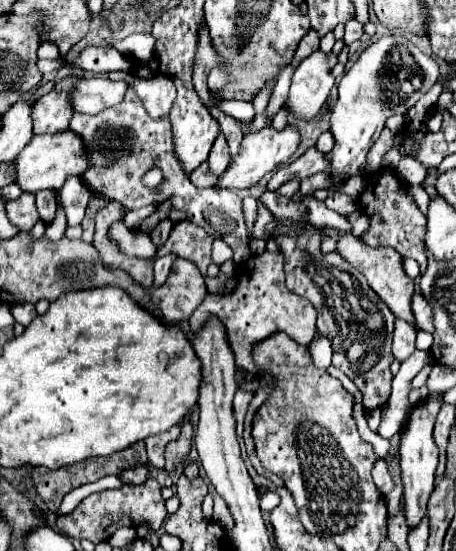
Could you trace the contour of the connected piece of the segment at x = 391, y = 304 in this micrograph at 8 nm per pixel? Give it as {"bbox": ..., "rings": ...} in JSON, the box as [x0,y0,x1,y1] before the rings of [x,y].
{"bbox":[324,228,414,324],"rings":[[[324,228],[324,236],[338,236],[338,246],[336,250],[354,266],[358,268],[370,288],[386,302],[386,306],[392,310],[392,314],[396,318],[404,318],[410,324],[414,324],[414,314],[412,314],[412,294],[414,294],[414,282],[412,278],[408,278],[408,274],[404,274],[404,266],[402,266],[402,256],[390,248],[390,246],[380,246],[380,248],[370,248],[364,242],[360,242],[360,238],[352,236],[352,234],[344,234],[340,230],[332,230],[332,228]]]}

